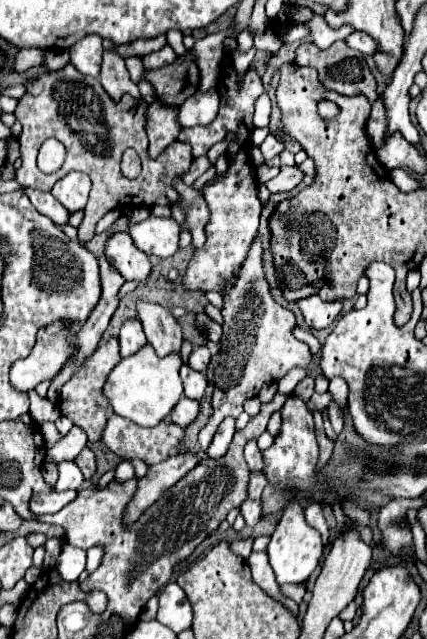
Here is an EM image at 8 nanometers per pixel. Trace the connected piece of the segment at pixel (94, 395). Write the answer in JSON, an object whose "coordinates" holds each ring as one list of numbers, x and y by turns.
{"coordinates":[[109,339,105,345,99,345,95,349,93,355,89,355,71,375,71,379,63,385,59,399,57,399,57,407,61,411,61,415,65,415,67,419,73,421,73,425,81,427,87,433,87,439,91,443,99,443,103,429,107,425,107,411,109,411,109,401,103,397,103,385,107,381,107,375,113,371,113,367,121,361,119,357,119,341,117,339]]}

